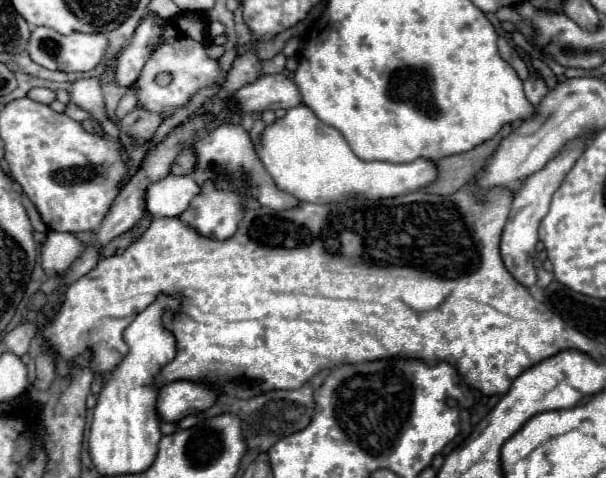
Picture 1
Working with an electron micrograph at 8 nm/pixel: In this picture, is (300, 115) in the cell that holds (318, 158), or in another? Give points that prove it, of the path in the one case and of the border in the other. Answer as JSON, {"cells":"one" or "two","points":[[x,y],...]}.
{"cells":"one","points":[[300,132]]}

